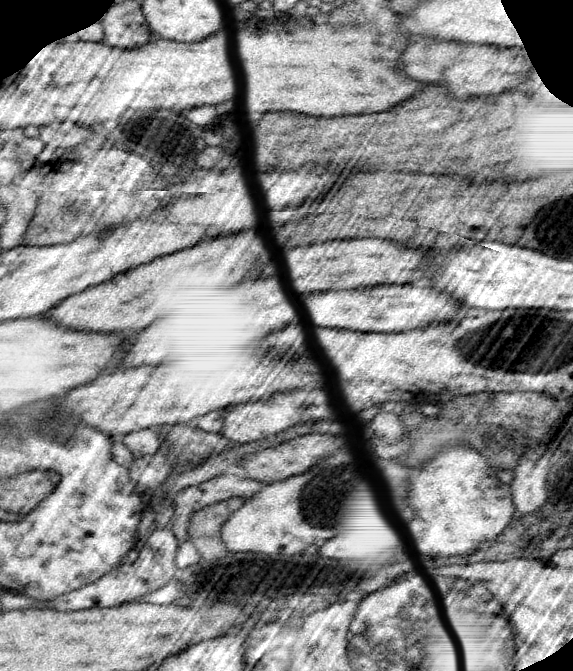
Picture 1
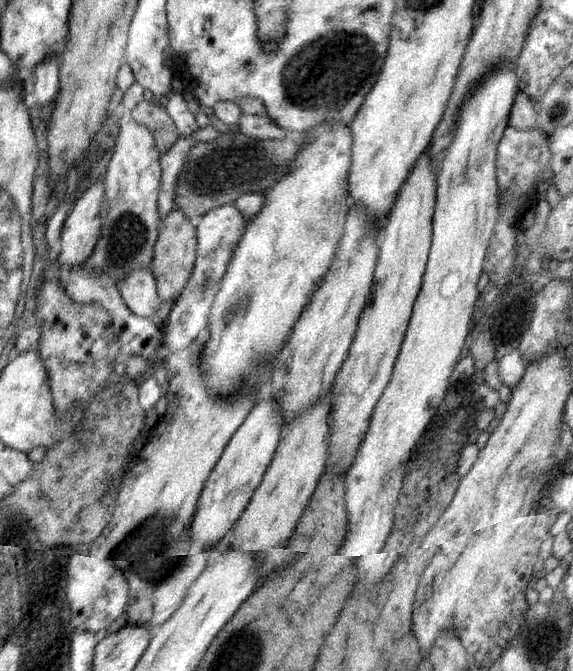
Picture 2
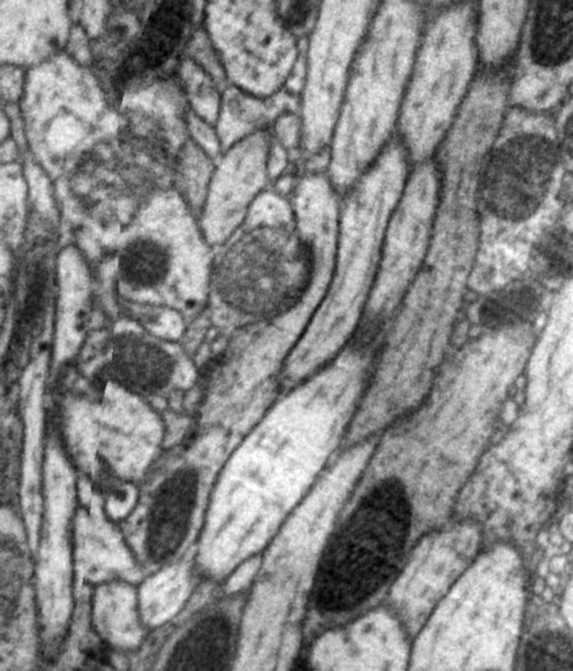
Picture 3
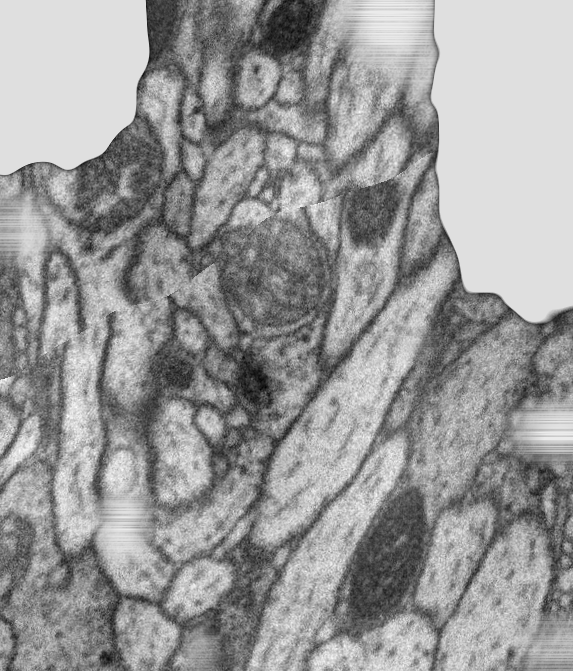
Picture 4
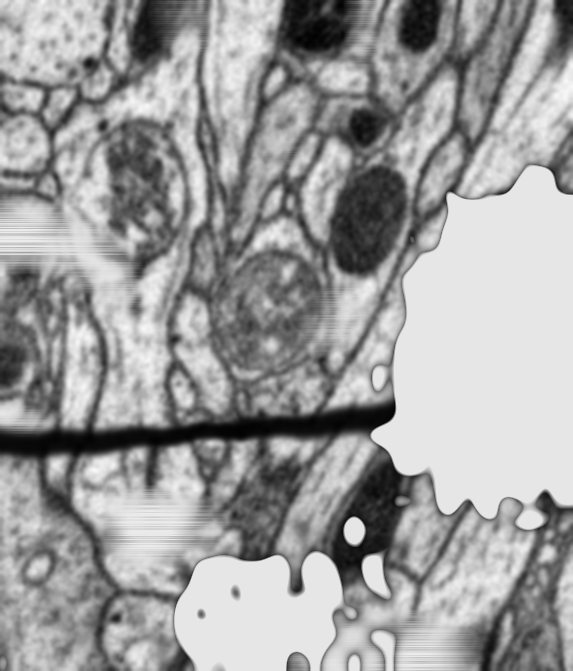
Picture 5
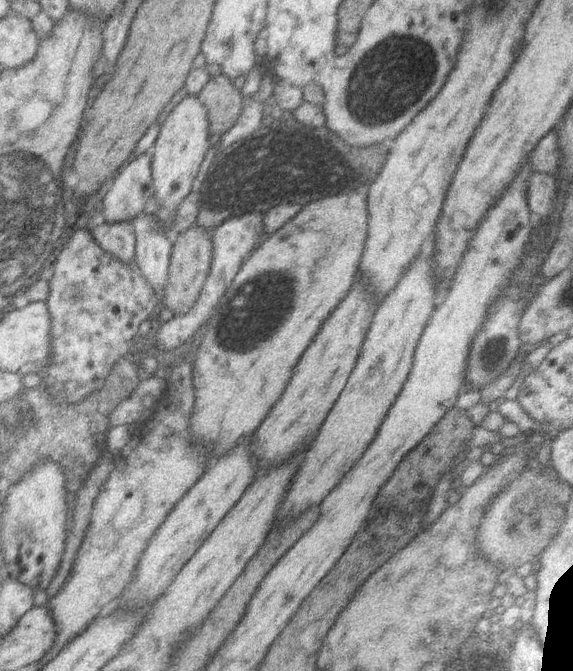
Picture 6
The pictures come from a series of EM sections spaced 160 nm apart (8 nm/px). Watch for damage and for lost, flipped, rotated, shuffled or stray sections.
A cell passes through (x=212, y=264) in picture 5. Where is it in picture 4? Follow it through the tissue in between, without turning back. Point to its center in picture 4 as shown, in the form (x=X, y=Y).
(x=179, y=199)

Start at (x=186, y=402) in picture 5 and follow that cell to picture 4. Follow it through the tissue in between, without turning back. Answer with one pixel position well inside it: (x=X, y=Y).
(x=189, y=333)

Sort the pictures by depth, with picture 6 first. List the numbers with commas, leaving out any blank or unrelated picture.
6, 2, 1, 3, 4, 5

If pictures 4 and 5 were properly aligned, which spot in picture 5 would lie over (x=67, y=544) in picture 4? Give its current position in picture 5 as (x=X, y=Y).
(x=47, y=535)

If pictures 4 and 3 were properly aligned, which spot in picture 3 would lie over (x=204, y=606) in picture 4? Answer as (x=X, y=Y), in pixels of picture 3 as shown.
(x=189, y=595)

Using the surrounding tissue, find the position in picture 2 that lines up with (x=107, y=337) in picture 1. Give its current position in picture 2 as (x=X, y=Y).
(x=395, y=153)

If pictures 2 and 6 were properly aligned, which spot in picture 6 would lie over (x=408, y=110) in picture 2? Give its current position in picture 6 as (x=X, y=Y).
(x=447, y=135)

